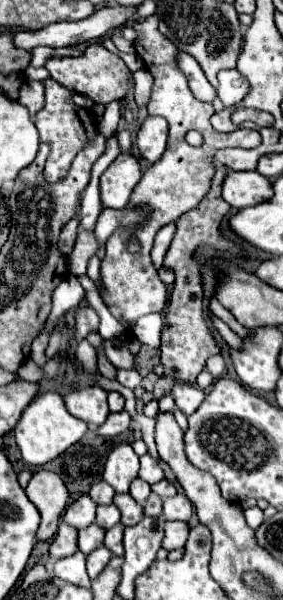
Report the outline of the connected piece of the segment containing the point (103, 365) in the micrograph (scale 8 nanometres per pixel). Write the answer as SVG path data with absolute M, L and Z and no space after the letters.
M104 349L98 353L98 369L100 369L100 373L102 373L104 377L116 379L116 367L108 361L108 357L104 355Z

